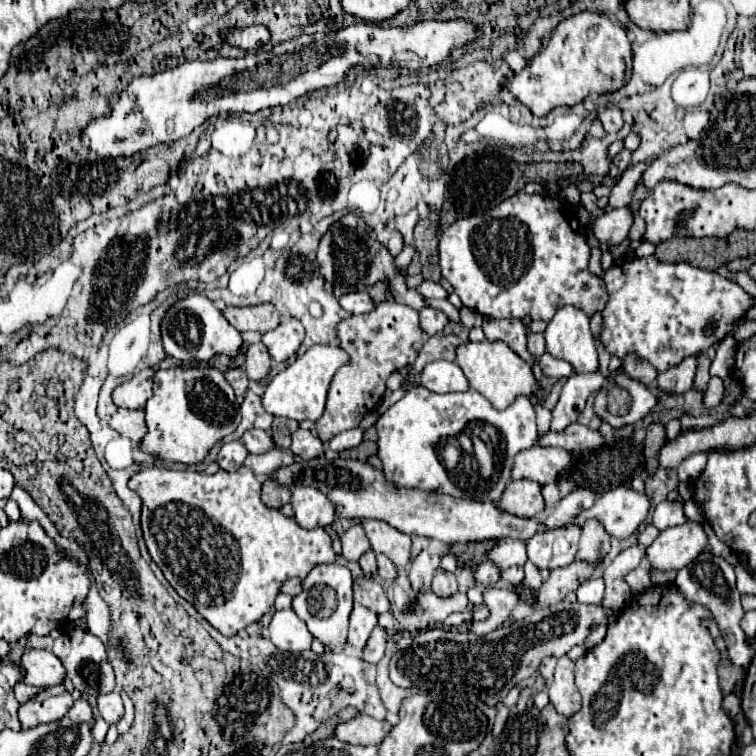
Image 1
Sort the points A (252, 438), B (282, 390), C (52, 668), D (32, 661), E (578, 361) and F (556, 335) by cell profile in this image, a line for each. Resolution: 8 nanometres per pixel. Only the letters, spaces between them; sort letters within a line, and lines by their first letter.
A
B
C D
E F

